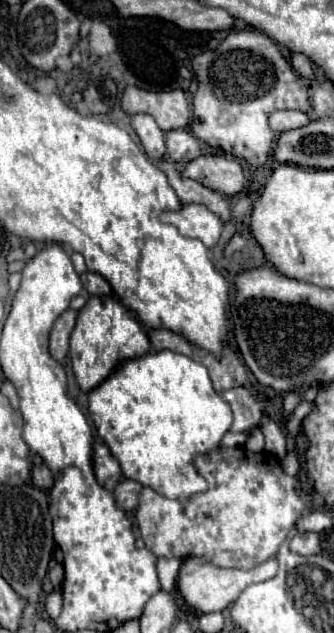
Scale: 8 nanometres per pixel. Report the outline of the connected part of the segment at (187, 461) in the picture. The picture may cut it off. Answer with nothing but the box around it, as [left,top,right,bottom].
[89,349,233,501]

